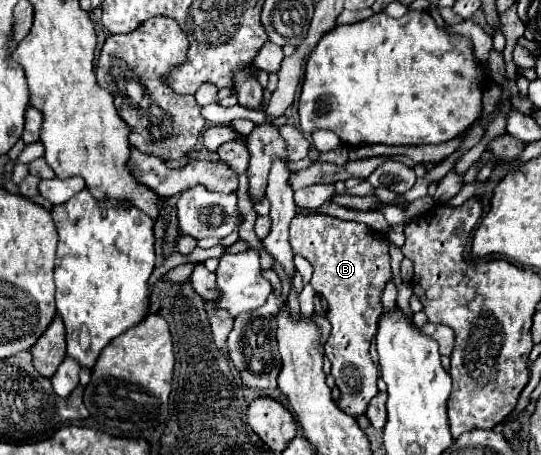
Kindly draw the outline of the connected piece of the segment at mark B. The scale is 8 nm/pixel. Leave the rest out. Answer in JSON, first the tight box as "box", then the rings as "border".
{"box":[289,215,391,417],"border":[[[297,215],[291,221],[289,229],[289,241],[293,247],[295,255],[303,255],[311,265],[313,265],[313,277],[311,285],[317,295],[327,299],[329,309],[327,309],[327,321],[331,323],[331,333],[325,343],[325,357],[331,361],[331,375],[335,377],[337,387],[341,389],[341,399],[339,407],[349,413],[351,417],[357,417],[365,413],[367,403],[377,395],[377,367],[373,365],[369,357],[369,345],[373,341],[375,329],[377,329],[377,319],[383,313],[383,303],[381,295],[385,289],[385,283],[391,279],[391,265],[389,265],[389,251],[387,245],[373,239],[369,235],[369,227],[357,221],[343,221],[339,217],[331,215]]]}

